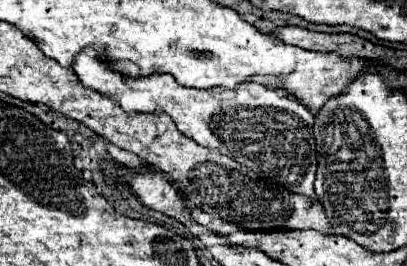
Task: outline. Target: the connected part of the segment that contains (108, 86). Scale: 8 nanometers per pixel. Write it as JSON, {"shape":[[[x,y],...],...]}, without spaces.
{"shape":[[[94,48],[80,50],[78,58],[74,58],[72,70],[86,88],[114,98],[126,112],[166,112],[184,136],[234,158],[242,166],[262,174],[266,180],[286,186],[290,192],[316,198],[312,186],[316,174],[316,144],[312,134],[314,116],[298,100],[250,82],[232,90],[196,90],[180,86],[170,74],[130,78],[108,68],[106,60],[102,60]]]}

